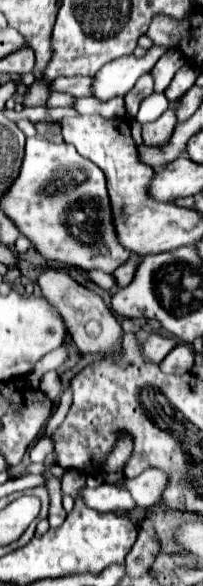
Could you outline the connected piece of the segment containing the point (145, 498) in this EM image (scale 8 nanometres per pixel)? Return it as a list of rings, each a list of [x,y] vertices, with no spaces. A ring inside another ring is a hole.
[[[146,470],[136,478],[120,480],[116,486],[126,488],[140,508],[150,508],[154,502],[158,502],[164,490],[164,478],[166,476],[160,470]]]

